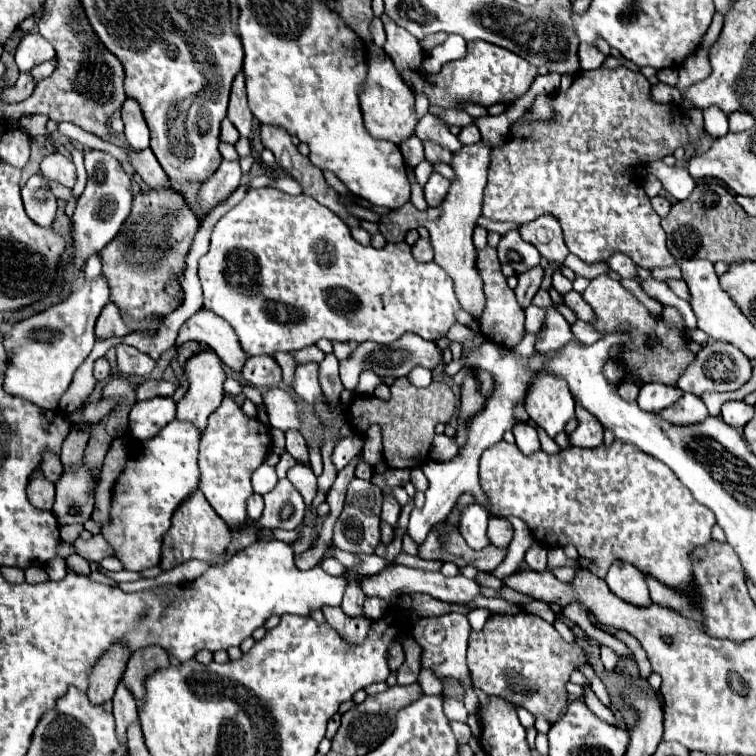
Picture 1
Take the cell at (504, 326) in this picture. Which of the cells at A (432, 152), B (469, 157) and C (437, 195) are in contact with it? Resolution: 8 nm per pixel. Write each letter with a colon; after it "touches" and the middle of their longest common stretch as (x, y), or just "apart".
A: apart
B: touches (482, 284)
C: apart

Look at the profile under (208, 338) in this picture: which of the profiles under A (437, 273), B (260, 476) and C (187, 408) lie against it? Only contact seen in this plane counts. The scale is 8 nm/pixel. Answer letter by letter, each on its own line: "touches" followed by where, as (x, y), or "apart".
A: touches (230, 326)
B: apart
C: touches (217, 354)

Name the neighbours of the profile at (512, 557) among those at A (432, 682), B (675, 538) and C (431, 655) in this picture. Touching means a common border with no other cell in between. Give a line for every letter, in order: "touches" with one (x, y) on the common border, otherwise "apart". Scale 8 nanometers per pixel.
A: apart
B: touches (524, 522)
C: apart

